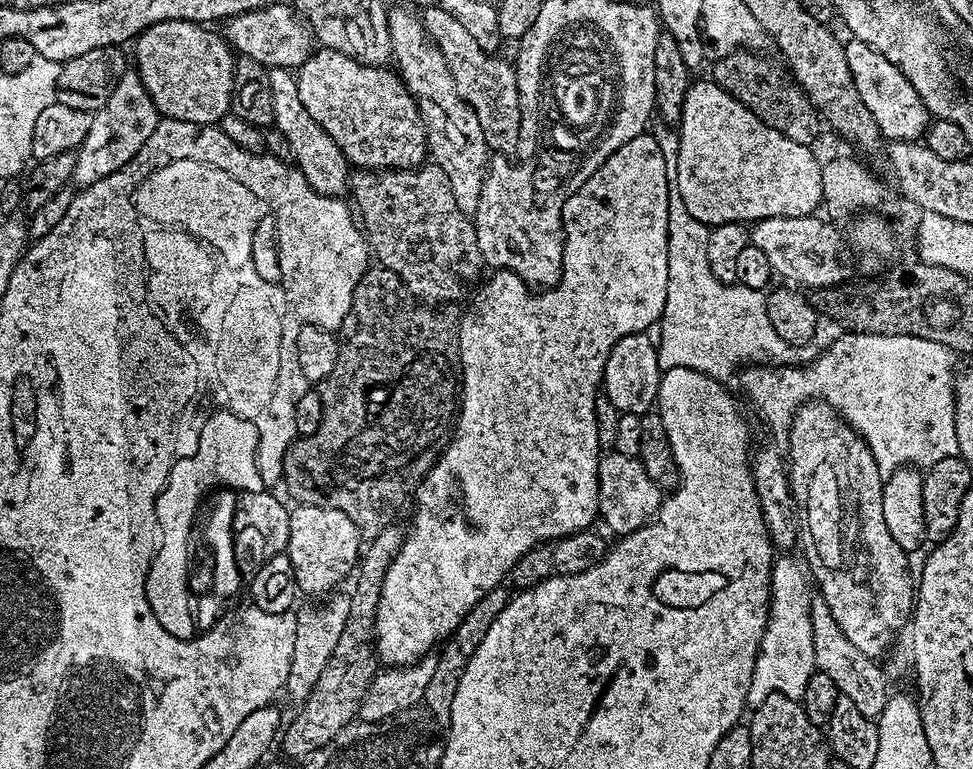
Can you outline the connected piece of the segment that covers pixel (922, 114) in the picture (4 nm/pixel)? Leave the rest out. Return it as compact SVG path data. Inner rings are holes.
M855 38L849 41L845 43L844 53L847 65L850 66L851 77L854 78L862 102L866 103L875 121L878 122L881 135L892 142L898 140L914 142L921 139L932 116L918 96L918 92L888 58L878 54L868 43Z

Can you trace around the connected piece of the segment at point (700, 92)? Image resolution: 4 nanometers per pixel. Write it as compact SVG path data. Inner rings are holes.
M711 78L692 82L686 94L678 123L680 149L678 150L678 194L686 202L686 210L709 226L739 224L774 218L775 216L811 216L821 207L822 164L811 147L794 142L778 130L768 128L749 108L742 106Z

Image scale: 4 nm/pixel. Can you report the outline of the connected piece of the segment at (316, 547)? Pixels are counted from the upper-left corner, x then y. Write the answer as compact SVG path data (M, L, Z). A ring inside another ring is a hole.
M309 504L293 507L290 512L290 542L287 556L294 566L296 586L308 596L331 593L357 567L362 552L362 537L359 530L338 510L319 508Z

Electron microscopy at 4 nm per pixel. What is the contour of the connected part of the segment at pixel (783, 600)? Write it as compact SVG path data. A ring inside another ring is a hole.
M792 554L777 555L772 570L772 599L768 609L768 625L760 643L754 678L748 691L749 709L755 710L762 706L762 702L766 702L766 698L770 698L770 694L775 692L792 700L800 700L803 697L806 682L810 682L813 672L817 671L812 625L813 599L814 588L810 583L809 569L803 568Z

